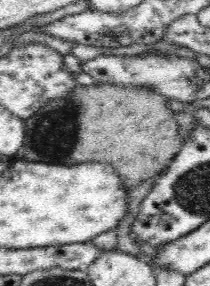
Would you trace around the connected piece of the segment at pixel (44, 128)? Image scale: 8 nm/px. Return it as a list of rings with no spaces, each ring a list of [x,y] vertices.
[[[109,83],[92,86],[77,84],[68,97],[50,99],[42,109],[25,120],[26,137],[20,153],[24,153],[24,159],[36,163],[64,166],[84,161],[108,163],[122,179],[126,190],[131,191],[132,187],[138,187],[140,183],[162,172],[182,148],[183,132],[173,117],[175,112],[166,106],[167,100],[168,97],[152,91],[149,87],[122,87]]]

